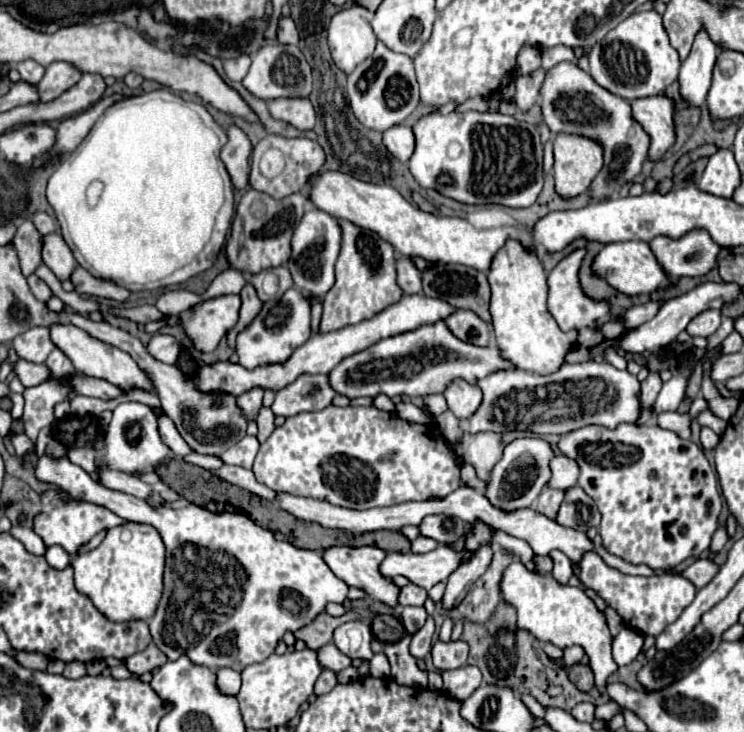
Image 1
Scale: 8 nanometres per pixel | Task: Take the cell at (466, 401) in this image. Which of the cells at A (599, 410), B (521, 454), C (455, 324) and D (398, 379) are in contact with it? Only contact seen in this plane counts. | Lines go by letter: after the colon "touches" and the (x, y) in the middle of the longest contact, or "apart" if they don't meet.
A: touches (479, 404)
B: apart
C: apart
D: touches (460, 378)

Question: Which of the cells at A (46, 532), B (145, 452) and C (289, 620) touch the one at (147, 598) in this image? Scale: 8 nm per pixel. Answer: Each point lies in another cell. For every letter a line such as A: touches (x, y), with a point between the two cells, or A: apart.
A: touches (118, 525)
B: apart
C: touches (164, 563)

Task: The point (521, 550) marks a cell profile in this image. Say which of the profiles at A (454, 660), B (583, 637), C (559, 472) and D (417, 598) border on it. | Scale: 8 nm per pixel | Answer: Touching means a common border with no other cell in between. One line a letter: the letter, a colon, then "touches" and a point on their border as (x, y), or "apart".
A: apart
B: touches (524, 564)
C: apart
D: apart

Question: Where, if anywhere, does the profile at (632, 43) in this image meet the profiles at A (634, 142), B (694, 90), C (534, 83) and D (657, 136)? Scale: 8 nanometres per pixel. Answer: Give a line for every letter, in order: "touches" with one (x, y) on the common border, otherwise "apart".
A: touches (606, 88)
B: touches (679, 71)
C: apart
D: touches (645, 96)

